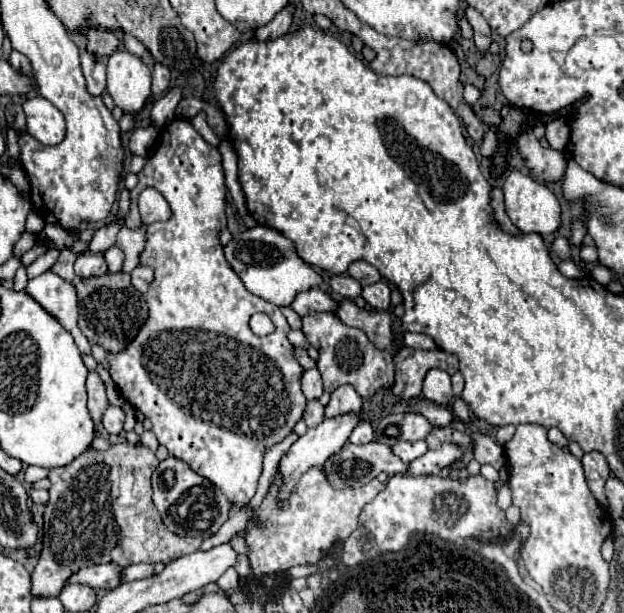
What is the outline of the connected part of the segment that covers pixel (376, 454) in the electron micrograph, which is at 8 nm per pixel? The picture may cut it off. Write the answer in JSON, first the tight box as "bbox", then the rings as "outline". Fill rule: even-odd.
{"bbox":[323,442,407,488],"outline":[[[347,442],[343,450],[327,458],[323,472],[335,488],[359,488],[373,480],[379,472],[387,472],[389,476],[407,472],[407,464],[381,442],[367,442],[359,446]]]}

